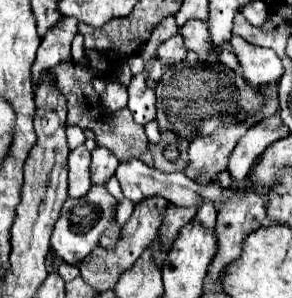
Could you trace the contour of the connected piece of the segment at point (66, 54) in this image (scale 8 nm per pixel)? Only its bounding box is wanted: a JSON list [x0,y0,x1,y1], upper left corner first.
[31,18,78,86]

